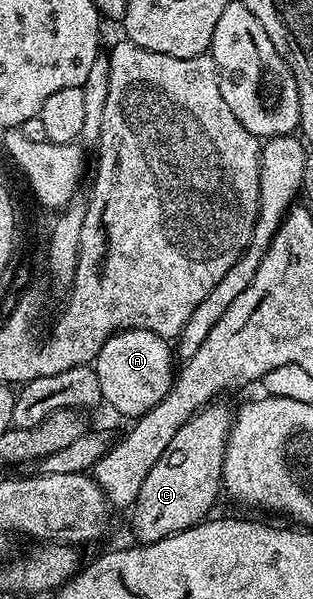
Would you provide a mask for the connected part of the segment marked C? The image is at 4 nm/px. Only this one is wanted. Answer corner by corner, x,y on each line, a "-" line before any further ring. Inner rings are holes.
210,404
202,408
175,436
171,436
171,444
155,460
155,468
147,472
147,480
143,480
143,488
139,488
139,496
133,502
131,515
133,514
133,534
138,543
158,542
172,534
178,534
197,526
200,522
210,517
213,505
217,497
222,497
223,487
221,485
221,469
225,459
225,442
229,438
229,430
233,426
233,414
225,406

